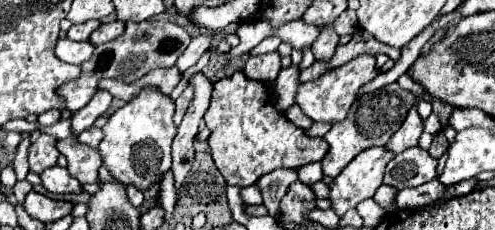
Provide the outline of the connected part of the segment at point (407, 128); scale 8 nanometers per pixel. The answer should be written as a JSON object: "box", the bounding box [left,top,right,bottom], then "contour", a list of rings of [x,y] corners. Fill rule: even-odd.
{"box":[385,108,423,152],"contour":[[[411,108],[411,112],[407,114],[407,118],[405,118],[405,122],[401,124],[401,128],[391,136],[391,140],[389,140],[389,144],[385,146],[389,152],[403,152],[403,150],[407,150],[407,148],[411,148],[411,146],[417,146],[417,142],[419,142],[419,136],[421,136],[421,132],[423,132],[423,120],[421,120],[421,116],[417,114],[417,110],[415,108]]]}

